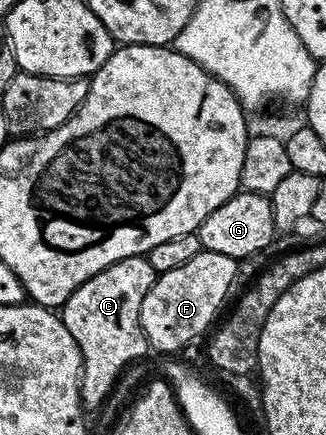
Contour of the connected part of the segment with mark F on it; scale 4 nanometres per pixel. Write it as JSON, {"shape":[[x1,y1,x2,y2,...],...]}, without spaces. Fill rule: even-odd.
{"shape":[[201,249,199,256,187,260,187,264,174,268,172,272,158,274,147,296,143,296,143,308,141,309,141,327,154,351,162,350,165,354,174,353,173,355,176,355,189,341,201,338,204,330,208,331,214,325,215,319,222,313,221,305,224,304,229,289,237,282,237,263,238,259,223,256,223,252]]}

